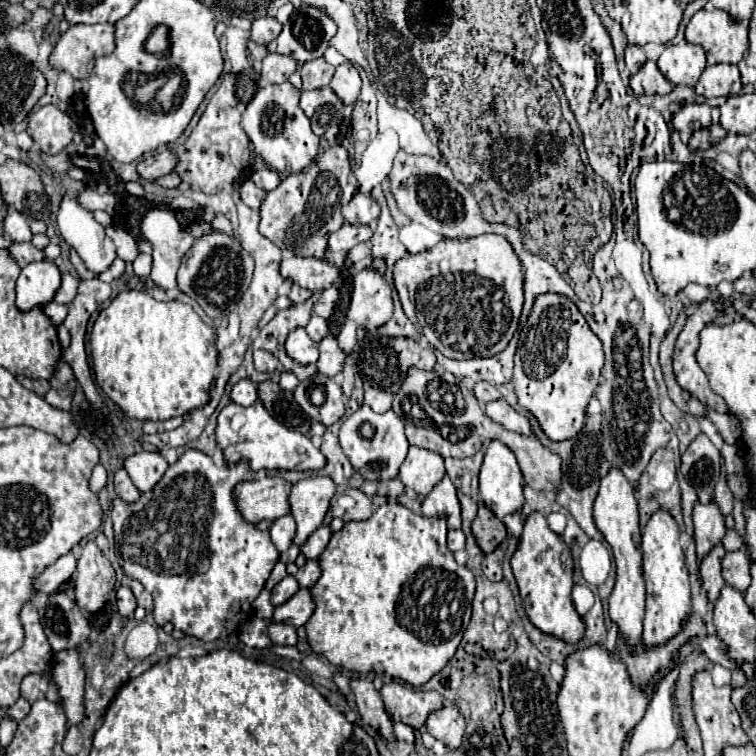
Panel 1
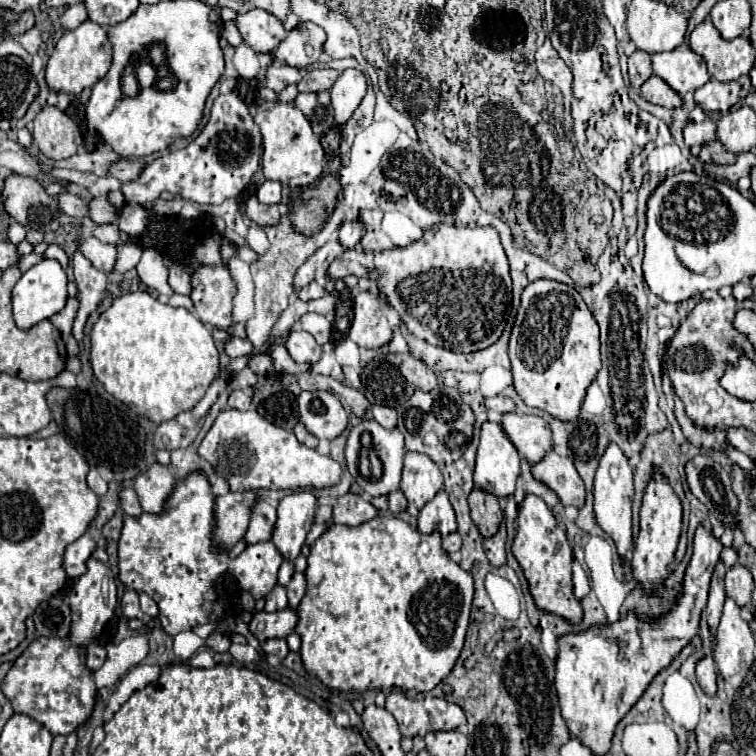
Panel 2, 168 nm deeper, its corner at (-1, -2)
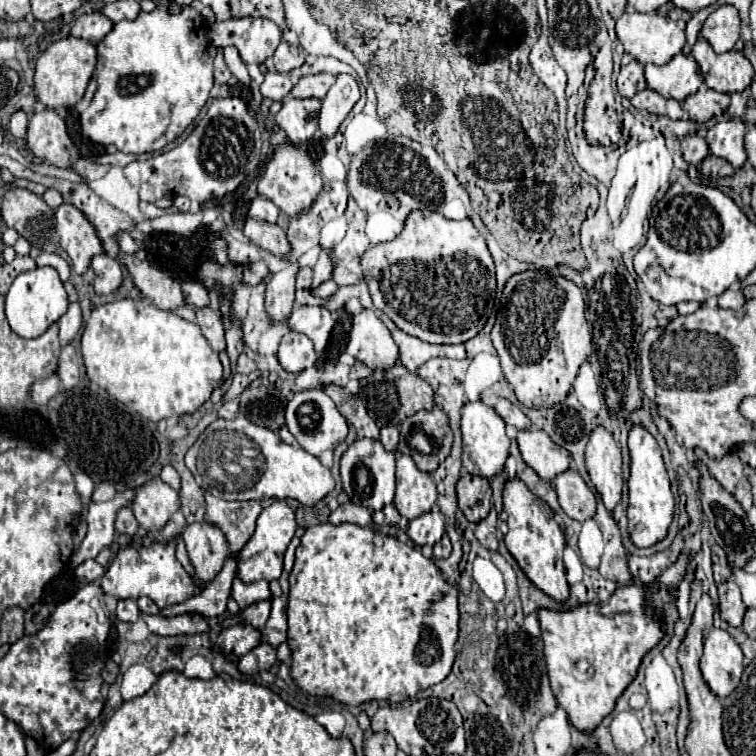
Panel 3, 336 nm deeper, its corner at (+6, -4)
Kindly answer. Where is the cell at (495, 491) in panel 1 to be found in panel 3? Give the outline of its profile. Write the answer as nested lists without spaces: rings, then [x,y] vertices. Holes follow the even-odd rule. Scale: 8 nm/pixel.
[[[482,401],[466,403],[462,407],[462,419],[460,419],[460,431],[462,431],[462,465],[472,475],[482,475],[492,479],[496,473],[502,471],[510,439],[506,435],[506,423],[504,419],[490,407],[486,407]]]

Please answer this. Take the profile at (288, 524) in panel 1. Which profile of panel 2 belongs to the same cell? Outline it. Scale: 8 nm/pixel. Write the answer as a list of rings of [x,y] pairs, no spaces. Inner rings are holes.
[[[259,499],[253,507],[251,523],[249,523],[249,529],[245,533],[245,541],[247,543],[269,541],[273,535],[273,529],[275,529],[275,521],[277,521],[275,507],[271,507],[267,501]]]

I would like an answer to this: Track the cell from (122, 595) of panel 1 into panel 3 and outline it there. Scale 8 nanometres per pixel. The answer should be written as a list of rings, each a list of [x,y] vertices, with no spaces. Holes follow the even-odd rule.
[[[120,599],[118,607],[116,607],[116,617],[118,617],[118,621],[124,621],[124,623],[136,623],[140,619],[140,609],[138,609],[136,601]]]

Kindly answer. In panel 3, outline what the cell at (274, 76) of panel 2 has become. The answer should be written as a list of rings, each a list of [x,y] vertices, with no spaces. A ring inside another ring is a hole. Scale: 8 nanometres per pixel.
[[[268,71],[266,73],[266,79],[262,83],[262,95],[272,99],[272,101],[282,101],[290,89],[292,89],[292,81],[290,81],[290,75],[288,73],[274,73],[274,71]]]

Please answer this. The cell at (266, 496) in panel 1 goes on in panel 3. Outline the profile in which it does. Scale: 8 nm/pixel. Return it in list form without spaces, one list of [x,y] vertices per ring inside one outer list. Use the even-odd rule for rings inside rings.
[[[192,523],[182,533],[188,559],[194,567],[194,579],[202,583],[210,583],[222,569],[228,557],[226,537],[218,527],[210,527],[210,523]]]

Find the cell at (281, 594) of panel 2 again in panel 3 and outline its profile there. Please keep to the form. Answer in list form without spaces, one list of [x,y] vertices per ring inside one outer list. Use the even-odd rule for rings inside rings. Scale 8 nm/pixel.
[[[270,601],[254,603],[248,609],[244,609],[238,617],[240,617],[240,623],[252,625],[254,629],[262,629],[270,617]]]

